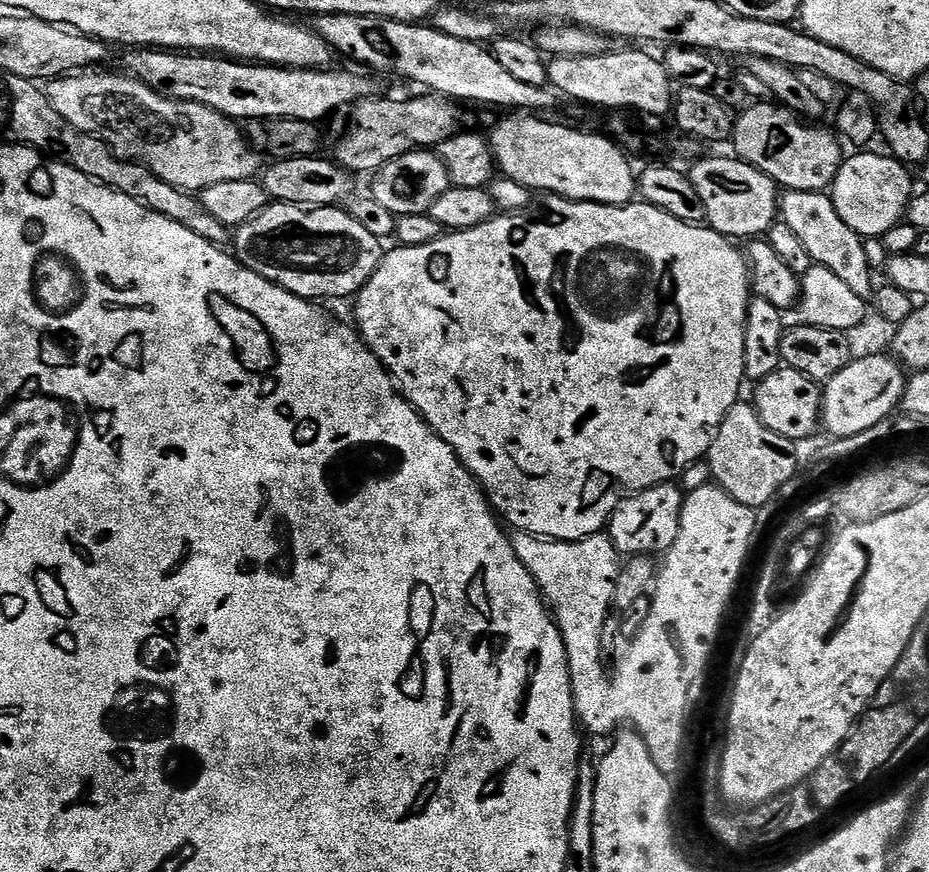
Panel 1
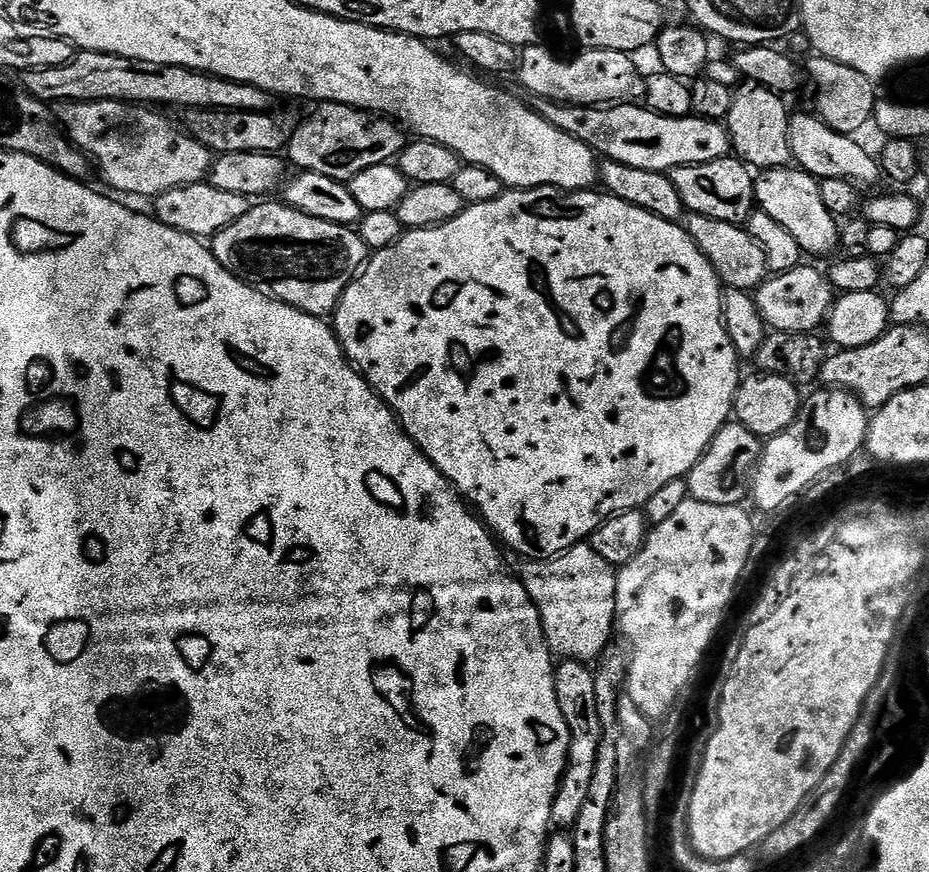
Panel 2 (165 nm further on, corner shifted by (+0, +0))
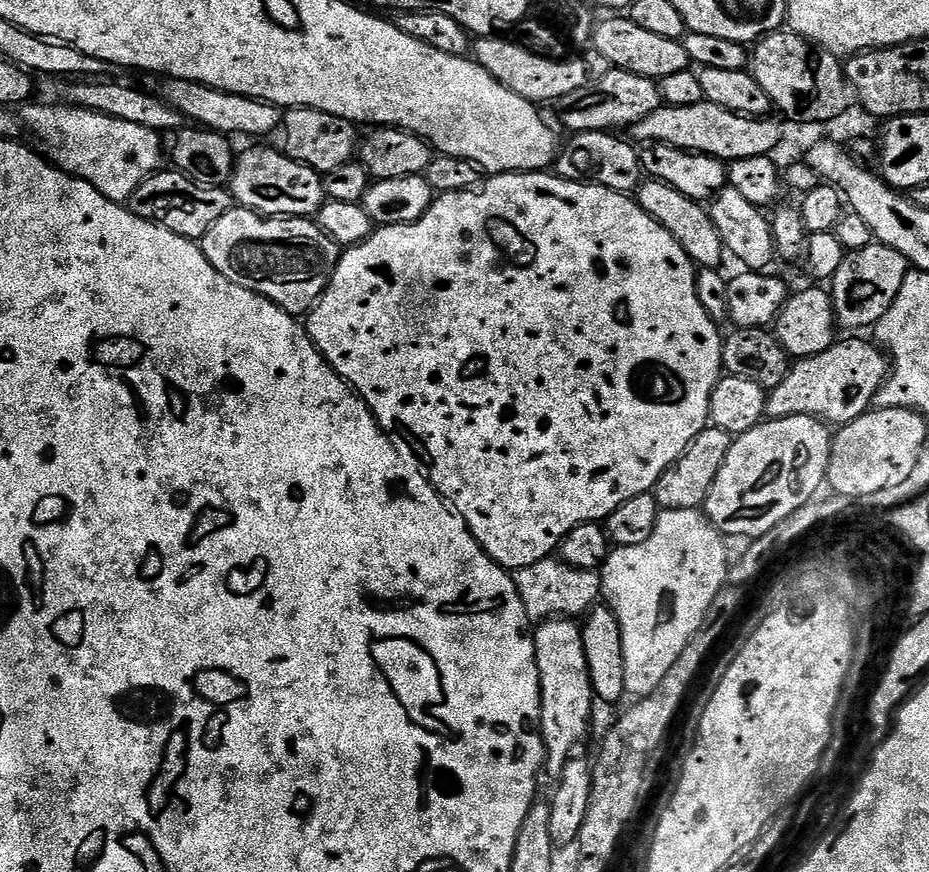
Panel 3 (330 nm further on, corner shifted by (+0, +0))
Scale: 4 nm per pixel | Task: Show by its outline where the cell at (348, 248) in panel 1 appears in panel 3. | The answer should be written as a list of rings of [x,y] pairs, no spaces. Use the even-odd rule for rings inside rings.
[[[234,206],[229,212],[222,214],[222,218],[218,218],[218,222],[214,222],[210,230],[206,230],[206,234],[198,243],[214,270],[230,278],[230,282],[266,297],[297,318],[311,313],[316,307],[320,296],[328,288],[342,255],[340,245],[334,243],[311,219],[269,218],[239,206]]]

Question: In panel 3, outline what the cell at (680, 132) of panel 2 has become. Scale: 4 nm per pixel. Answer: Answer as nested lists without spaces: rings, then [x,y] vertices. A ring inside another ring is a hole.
[[[695,104],[694,106],[662,106],[654,110],[637,124],[631,125],[631,139],[641,145],[669,144],[681,148],[683,152],[700,152],[704,156],[713,156],[715,160],[731,162],[750,159],[755,156],[767,156],[778,145],[781,125],[772,118],[740,116],[717,104]]]

